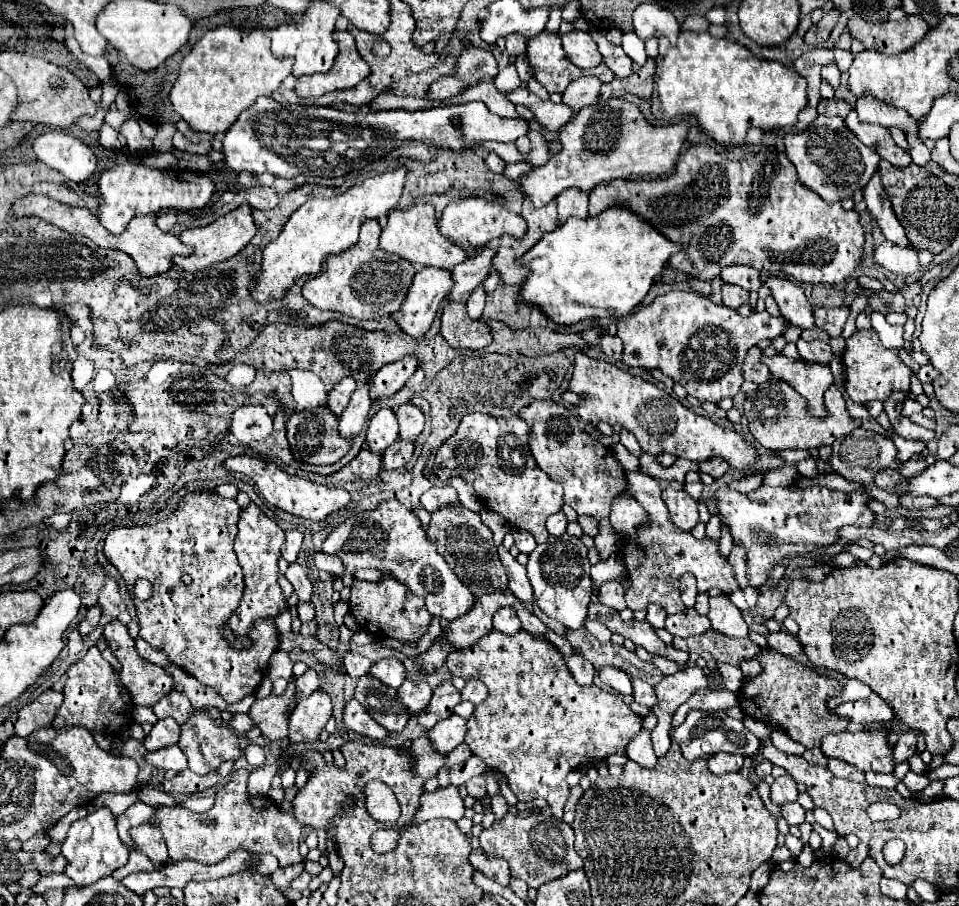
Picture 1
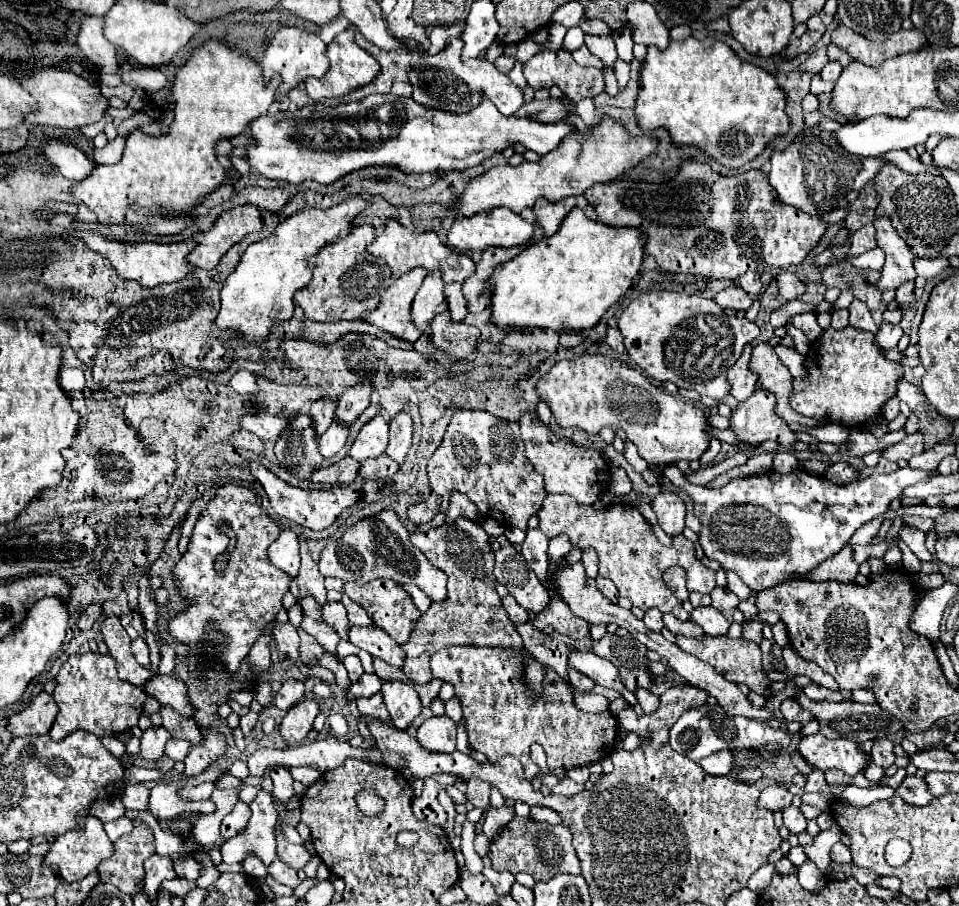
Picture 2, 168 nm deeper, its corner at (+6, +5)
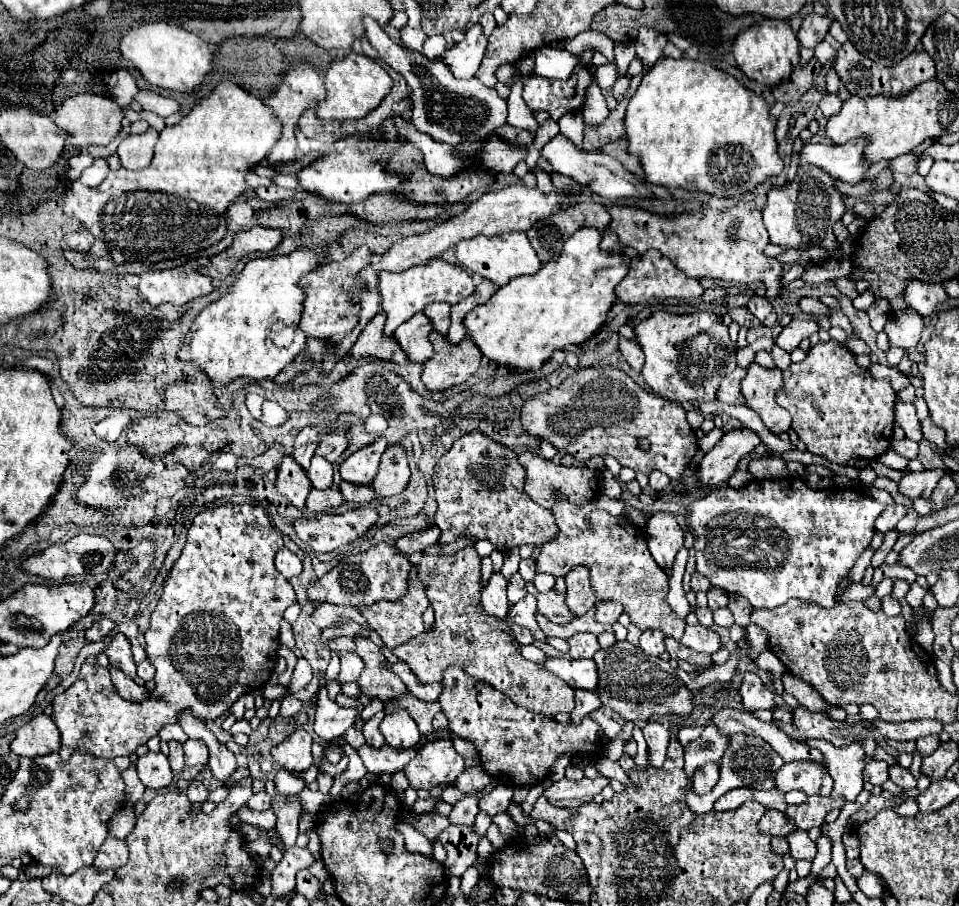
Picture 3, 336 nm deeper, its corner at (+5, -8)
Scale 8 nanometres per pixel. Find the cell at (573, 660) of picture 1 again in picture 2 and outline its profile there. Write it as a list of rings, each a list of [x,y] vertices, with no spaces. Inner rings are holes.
[[[569,669],[569,679],[571,679],[573,687],[575,687],[579,693],[589,693],[589,691],[595,687],[595,683],[593,683],[589,677],[585,677],[583,673],[577,673],[575,669]]]

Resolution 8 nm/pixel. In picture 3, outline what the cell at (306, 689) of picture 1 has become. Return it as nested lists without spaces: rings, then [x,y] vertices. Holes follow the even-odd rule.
[[[286,696],[284,700],[282,700],[282,708],[280,708],[280,716],[294,716],[294,714],[298,714],[300,712],[300,708],[302,708],[302,702],[296,698],[296,696]]]

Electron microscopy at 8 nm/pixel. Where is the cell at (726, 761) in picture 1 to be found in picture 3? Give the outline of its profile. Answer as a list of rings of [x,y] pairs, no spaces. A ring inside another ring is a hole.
[[[706,764],[706,766],[702,766],[702,768],[698,768],[696,770],[696,774],[692,776],[692,786],[694,786],[694,792],[698,792],[698,794],[706,794],[706,792],[710,792],[714,786],[716,786],[716,782],[718,782],[718,776],[720,776],[720,768],[718,768],[718,764]]]

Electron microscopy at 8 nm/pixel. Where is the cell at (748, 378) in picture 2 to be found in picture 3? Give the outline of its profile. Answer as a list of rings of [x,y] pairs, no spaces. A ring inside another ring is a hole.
[[[736,368],[732,374],[724,376],[720,388],[718,388],[718,400],[728,404],[746,404],[740,392],[740,382],[746,376],[746,368]]]

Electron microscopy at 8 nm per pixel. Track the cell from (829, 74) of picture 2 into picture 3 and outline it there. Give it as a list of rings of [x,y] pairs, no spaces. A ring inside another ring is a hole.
[[[826,92],[824,98],[820,100],[820,110],[824,112],[826,118],[830,118],[834,112],[838,112],[840,106],[842,106],[842,100],[840,100],[840,96],[836,92]]]

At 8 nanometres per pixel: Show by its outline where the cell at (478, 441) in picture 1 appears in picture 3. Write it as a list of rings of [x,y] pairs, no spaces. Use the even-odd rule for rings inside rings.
[[[474,430],[460,436],[454,446],[438,460],[434,468],[434,496],[438,502],[436,526],[442,530],[440,542],[450,544],[462,534],[486,538],[496,550],[510,550],[522,544],[544,544],[558,530],[550,510],[538,506],[524,490],[526,470],[518,462],[518,454],[494,442],[490,436]]]

